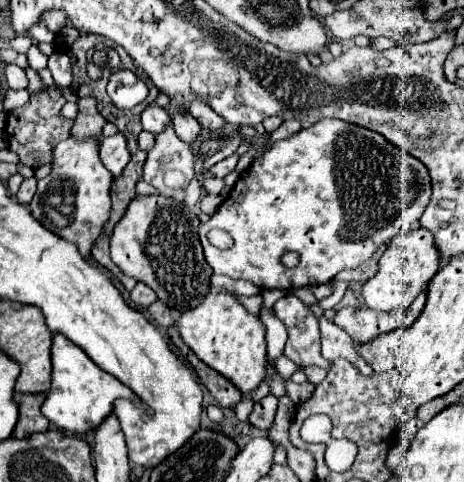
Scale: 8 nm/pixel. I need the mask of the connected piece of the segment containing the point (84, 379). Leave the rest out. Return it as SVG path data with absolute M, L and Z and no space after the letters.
M60 333L54 335L50 351L52 351L52 365L54 365L54 369L52 369L52 389L46 395L46 401L42 405L42 413L60 431L66 431L74 437L84 437L88 431L98 429L98 425L108 415L114 413L114 401L116 399L130 399L138 409L144 409L144 411L152 413L152 409L148 409L148 405L144 405L134 395L132 389L128 389L116 377L102 371L86 353L82 353L82 349L78 345L68 341L64 335L60 335Z

